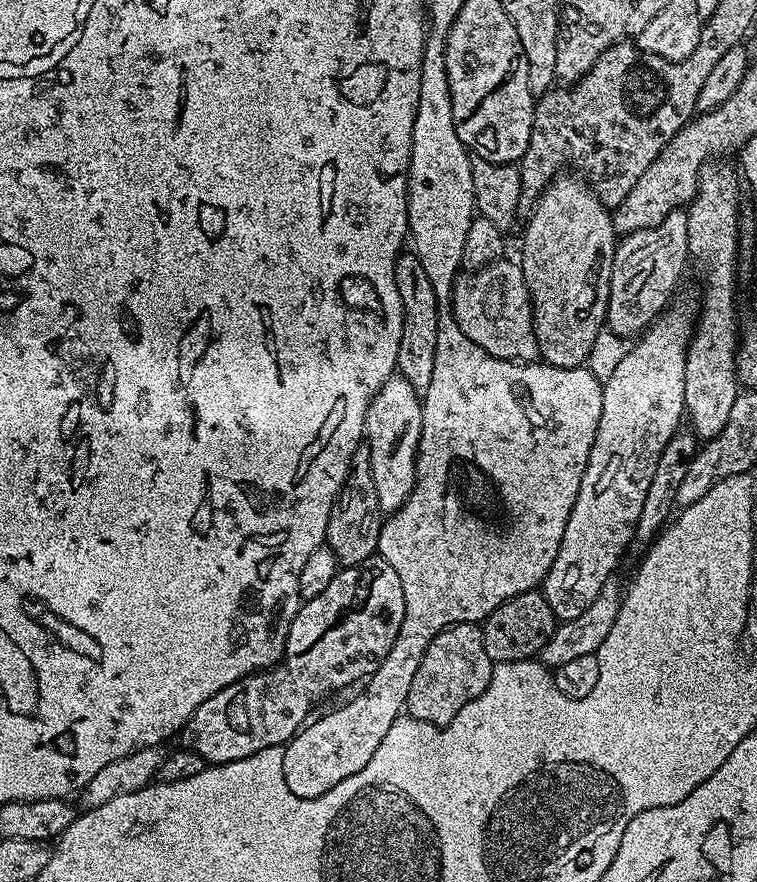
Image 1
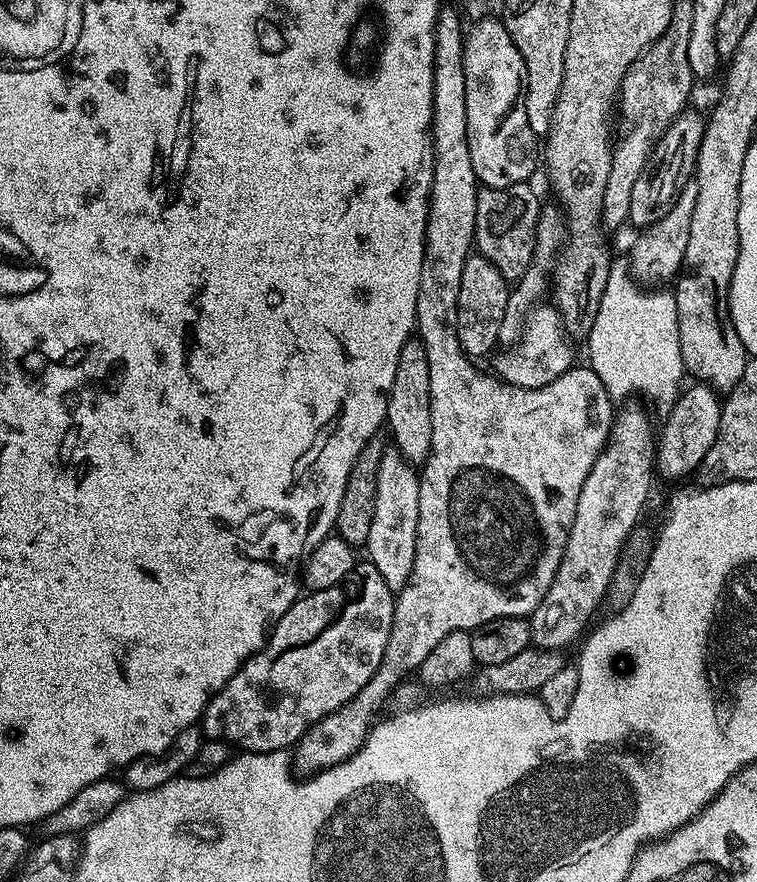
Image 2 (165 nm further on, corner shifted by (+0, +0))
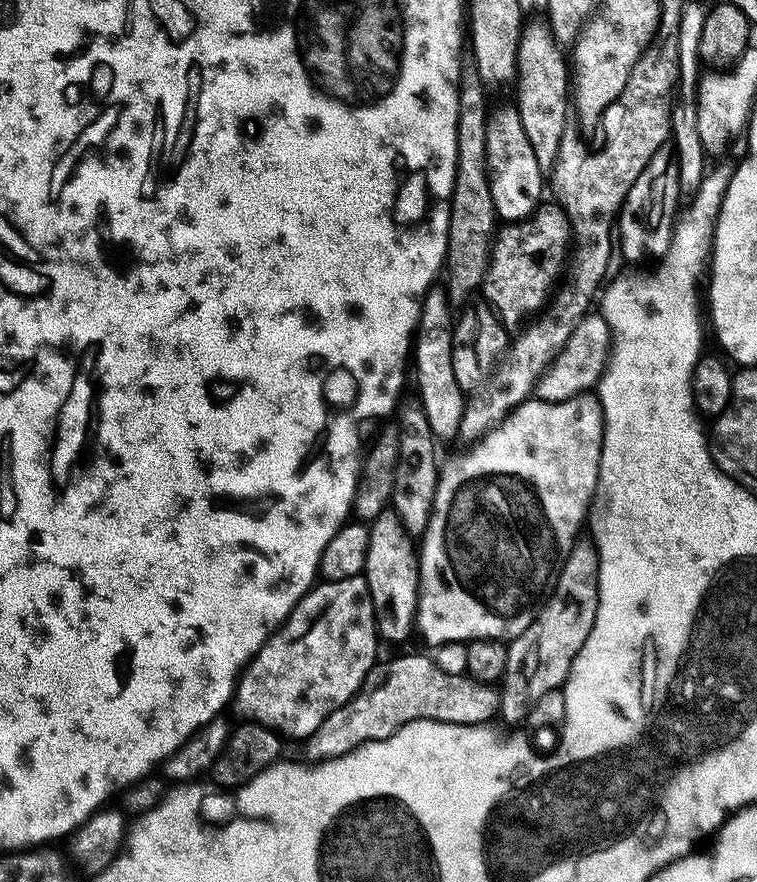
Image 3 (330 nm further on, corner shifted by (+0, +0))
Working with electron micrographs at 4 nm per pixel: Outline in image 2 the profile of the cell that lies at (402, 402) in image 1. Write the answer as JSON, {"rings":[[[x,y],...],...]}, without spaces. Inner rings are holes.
{"rings":[[[386,454],[378,468],[378,498],[374,502],[374,523],[370,526],[370,538],[366,545],[367,559],[382,574],[386,586],[399,590],[408,583],[418,530],[418,498],[421,477],[417,471],[398,454]]]}

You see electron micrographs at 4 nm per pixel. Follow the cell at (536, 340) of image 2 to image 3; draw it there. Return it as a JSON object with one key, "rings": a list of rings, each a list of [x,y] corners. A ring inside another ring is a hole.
{"rings":[[[585,315],[584,319],[576,321],[576,328],[570,334],[566,346],[562,346],[560,353],[552,360],[551,368],[540,376],[535,395],[546,402],[562,402],[591,393],[599,385],[600,376],[608,367],[613,345],[612,328],[603,316]]]}

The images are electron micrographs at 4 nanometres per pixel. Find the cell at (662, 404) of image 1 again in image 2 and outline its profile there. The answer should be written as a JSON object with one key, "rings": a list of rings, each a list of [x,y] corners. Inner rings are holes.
{"rings":[[[617,411],[612,421],[612,430],[608,433],[608,442],[594,462],[582,486],[582,494],[578,494],[578,510],[574,514],[574,522],[568,535],[566,550],[562,554],[562,562],[554,574],[554,582],[550,590],[546,590],[546,598],[542,598],[542,602],[530,617],[532,644],[536,648],[560,650],[556,648],[564,648],[567,644],[574,643],[576,639],[579,641],[593,623],[592,615],[595,614],[596,607],[603,602],[604,595],[612,584],[612,575],[616,572],[620,551],[623,550],[632,527],[639,522],[640,511],[648,500],[648,491],[652,488],[652,472],[654,476],[654,436],[652,440],[651,422],[640,412]]]}

